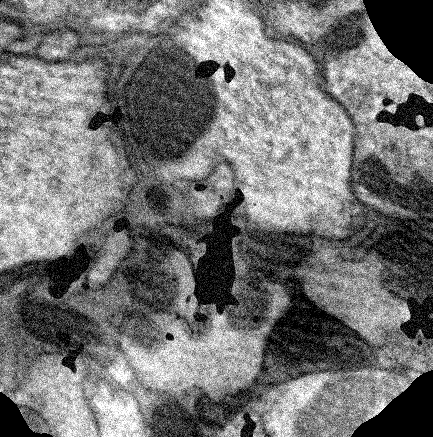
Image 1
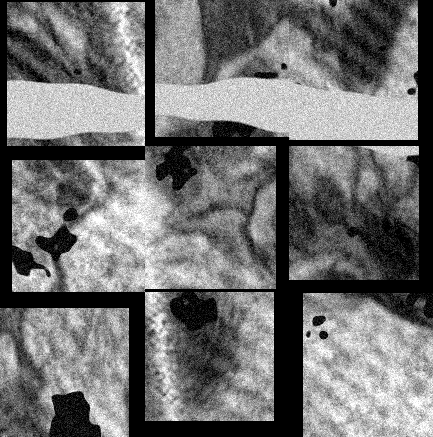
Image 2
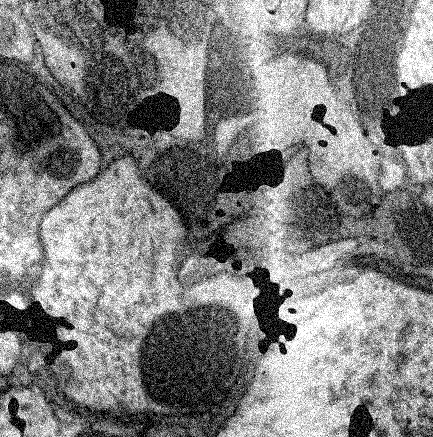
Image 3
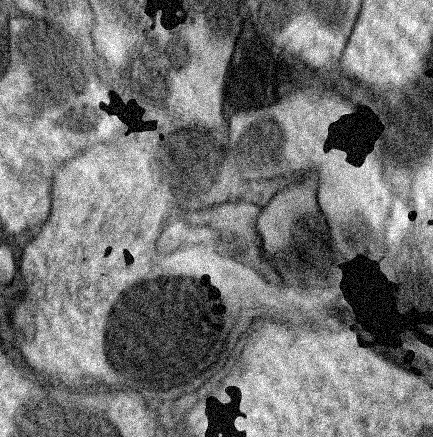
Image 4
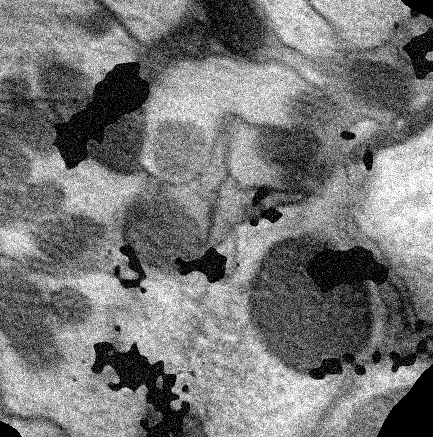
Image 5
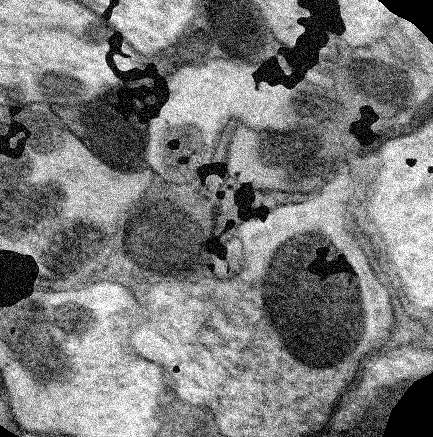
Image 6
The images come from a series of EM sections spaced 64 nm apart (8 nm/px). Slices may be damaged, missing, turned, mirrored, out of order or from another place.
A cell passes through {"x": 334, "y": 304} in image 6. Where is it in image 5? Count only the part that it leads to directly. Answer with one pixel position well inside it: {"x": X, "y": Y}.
{"x": 258, "y": 357}

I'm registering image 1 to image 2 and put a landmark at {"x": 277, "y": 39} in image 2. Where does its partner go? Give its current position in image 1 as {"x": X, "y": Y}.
{"x": 252, "y": 352}

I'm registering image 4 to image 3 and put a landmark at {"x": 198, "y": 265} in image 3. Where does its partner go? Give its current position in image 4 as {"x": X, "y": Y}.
{"x": 181, "y": 233}

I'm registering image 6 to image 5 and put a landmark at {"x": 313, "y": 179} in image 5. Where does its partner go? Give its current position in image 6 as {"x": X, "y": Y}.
{"x": 313, "y": 177}

